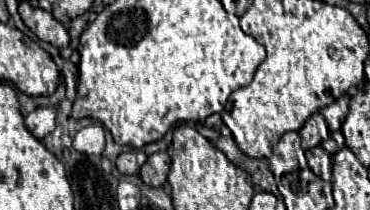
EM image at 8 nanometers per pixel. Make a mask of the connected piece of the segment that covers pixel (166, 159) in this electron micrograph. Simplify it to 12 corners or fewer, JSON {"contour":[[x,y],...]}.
{"contour":[[170,155],[148,157],[140,177],[148,187],[162,187],[170,171]]}

